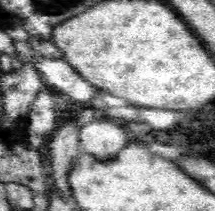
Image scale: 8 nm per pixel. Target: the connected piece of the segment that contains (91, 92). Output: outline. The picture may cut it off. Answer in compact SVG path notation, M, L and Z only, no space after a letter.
M41 57L35 62L35 68L45 81L44 85L61 91L76 102L86 103L94 97L100 97L100 90L80 77L64 58Z

